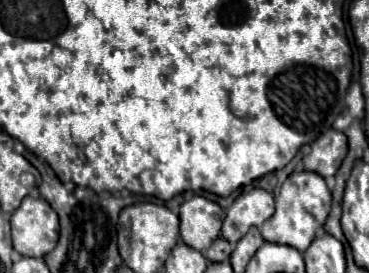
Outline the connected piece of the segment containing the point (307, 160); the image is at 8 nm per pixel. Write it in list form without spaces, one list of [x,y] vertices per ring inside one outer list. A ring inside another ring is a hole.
[[[327,130],[311,144],[311,152],[303,158],[303,164],[305,170],[329,178],[337,174],[345,154],[347,154],[347,136],[339,130]]]

